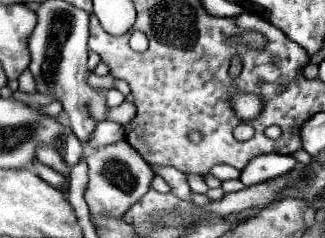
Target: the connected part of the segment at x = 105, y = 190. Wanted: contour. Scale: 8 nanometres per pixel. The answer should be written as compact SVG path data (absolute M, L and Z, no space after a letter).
M113 142L97 148L87 158L87 164L89 164L89 186L85 192L85 200L93 216L105 214L121 218L151 188L151 180L155 176L151 166L127 142Z

